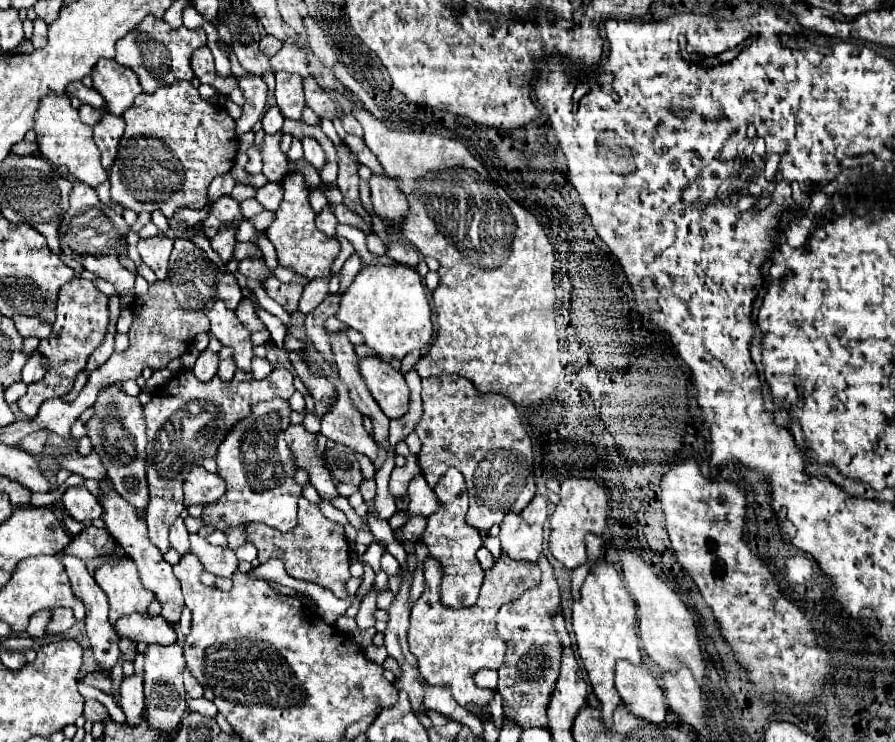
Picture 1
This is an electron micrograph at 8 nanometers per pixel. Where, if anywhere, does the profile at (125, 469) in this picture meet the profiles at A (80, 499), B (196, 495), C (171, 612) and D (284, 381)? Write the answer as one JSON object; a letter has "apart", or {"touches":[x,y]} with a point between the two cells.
{"A":"apart","B":"apart","C":{"touches":[124,498]},"D":{"touches":[146,458]}}

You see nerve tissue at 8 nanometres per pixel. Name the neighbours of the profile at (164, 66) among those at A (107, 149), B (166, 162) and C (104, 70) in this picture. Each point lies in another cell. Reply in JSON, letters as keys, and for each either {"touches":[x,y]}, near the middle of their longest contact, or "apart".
{"A":"apart","B":{"touches":[166,85]},"C":{"touches":[132,71]}}

